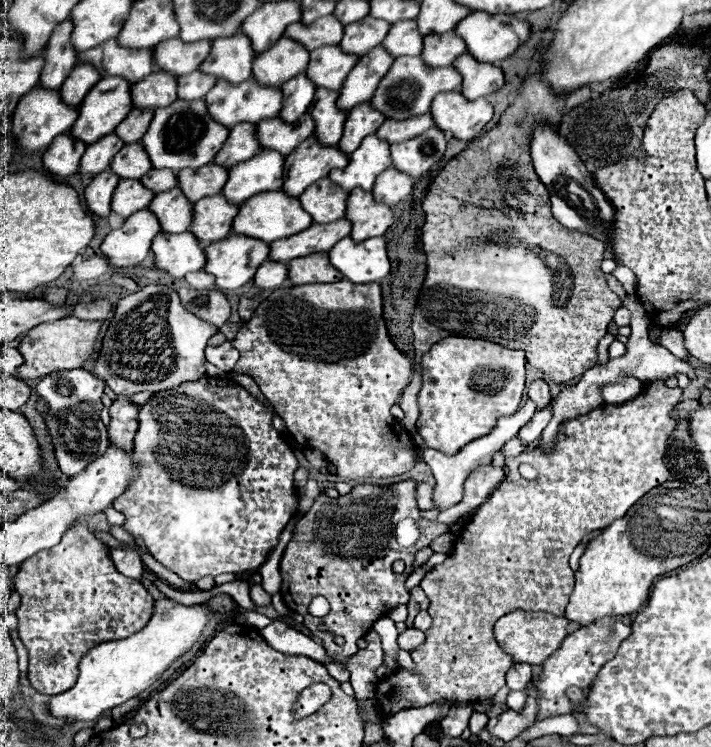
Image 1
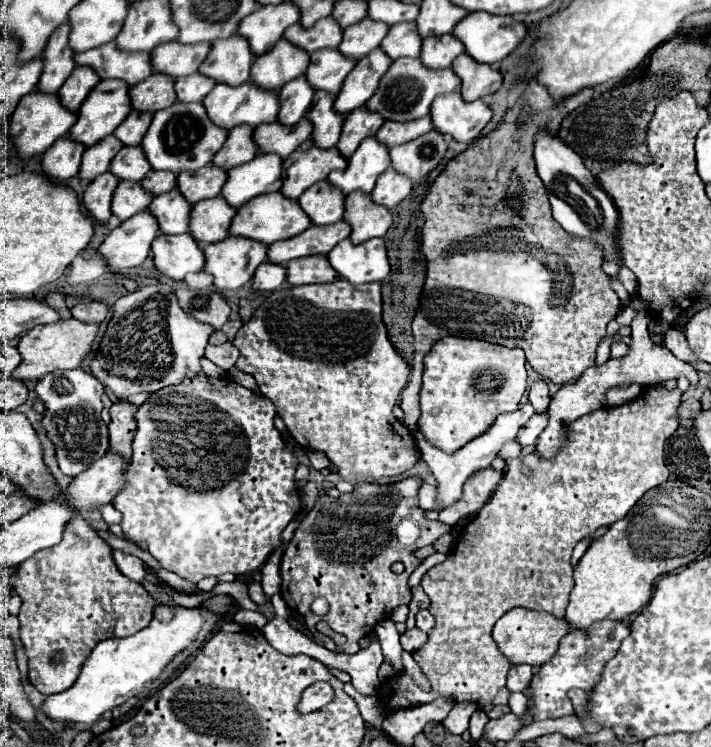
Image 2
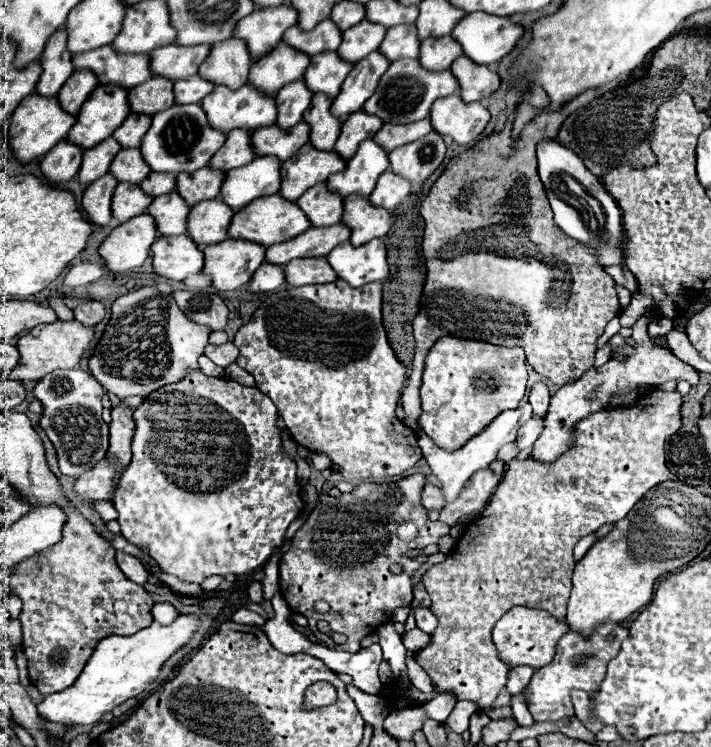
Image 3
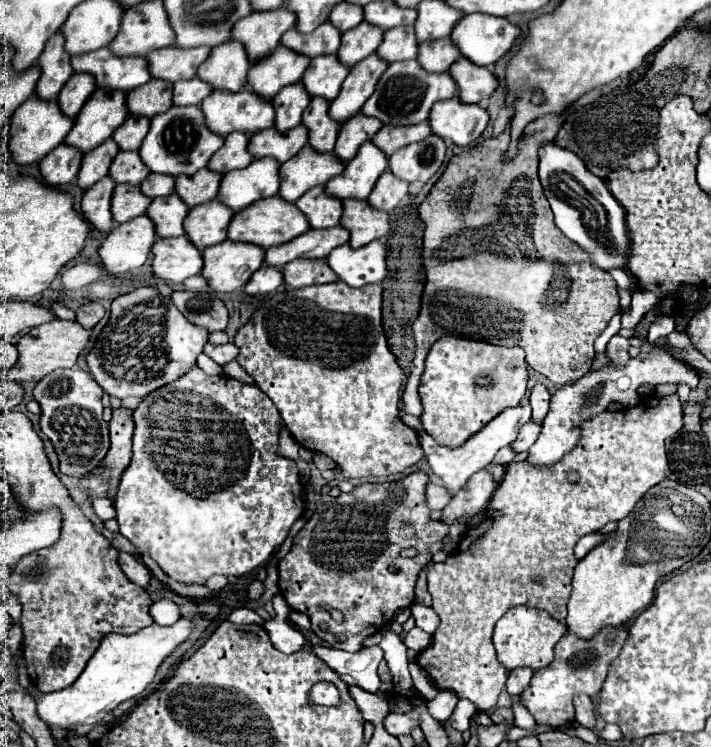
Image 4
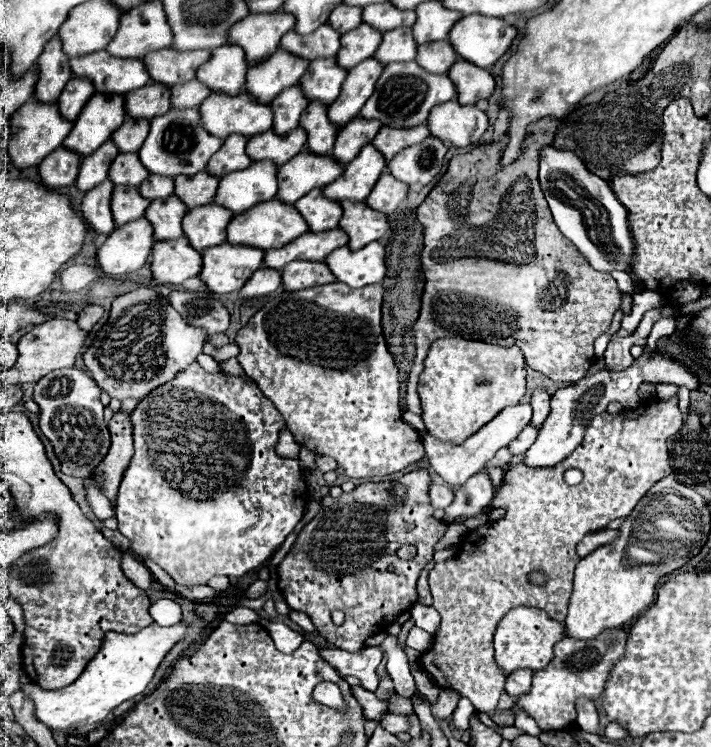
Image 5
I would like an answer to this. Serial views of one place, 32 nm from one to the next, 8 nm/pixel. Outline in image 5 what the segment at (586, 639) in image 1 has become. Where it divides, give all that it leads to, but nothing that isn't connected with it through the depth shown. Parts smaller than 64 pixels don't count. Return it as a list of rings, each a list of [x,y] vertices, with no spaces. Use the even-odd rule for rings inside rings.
[[[616,628],[604,630],[604,634],[598,634],[592,640],[562,638],[554,646],[552,662],[544,670],[534,672],[532,690],[516,700],[514,712],[524,710],[530,718],[536,720],[542,730],[572,728],[576,724],[576,698],[584,696],[590,700],[598,700],[602,696],[614,664],[624,658],[626,636],[628,634],[622,628]]]

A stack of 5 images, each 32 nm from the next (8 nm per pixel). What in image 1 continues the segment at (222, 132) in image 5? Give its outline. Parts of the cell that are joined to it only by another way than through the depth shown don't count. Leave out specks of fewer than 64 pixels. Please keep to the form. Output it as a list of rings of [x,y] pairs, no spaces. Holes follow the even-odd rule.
[[[252,78],[248,82],[240,82],[240,86],[228,86],[228,82],[216,82],[216,86],[206,94],[204,100],[210,116],[226,128],[234,128],[236,124],[242,122],[260,124],[262,120],[272,120],[278,116],[282,106],[280,90],[264,90],[264,86],[256,86]]]

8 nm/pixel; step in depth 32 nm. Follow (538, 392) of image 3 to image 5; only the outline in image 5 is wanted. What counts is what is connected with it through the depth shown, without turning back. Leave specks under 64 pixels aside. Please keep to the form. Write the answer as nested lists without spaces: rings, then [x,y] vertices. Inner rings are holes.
[[[542,388],[534,390],[532,394],[532,408],[534,408],[534,418],[532,418],[532,426],[534,428],[540,428],[544,424],[544,420],[548,418],[550,414],[550,394]]]

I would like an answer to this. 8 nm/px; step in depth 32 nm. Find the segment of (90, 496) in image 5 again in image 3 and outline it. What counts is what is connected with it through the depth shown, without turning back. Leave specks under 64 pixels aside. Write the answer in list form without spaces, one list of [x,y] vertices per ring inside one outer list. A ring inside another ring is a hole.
[[[106,500],[106,502],[96,502],[96,504],[94,504],[94,510],[100,514],[100,518],[102,518],[104,522],[110,522],[110,520],[116,520],[116,518],[118,518],[118,514],[116,514],[116,510],[114,510],[114,506],[112,506],[110,500]]]

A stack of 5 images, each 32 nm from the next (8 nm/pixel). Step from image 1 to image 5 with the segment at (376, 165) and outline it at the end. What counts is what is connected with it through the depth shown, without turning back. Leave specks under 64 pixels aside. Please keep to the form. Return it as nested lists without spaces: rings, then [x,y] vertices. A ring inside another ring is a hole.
[[[368,144],[364,150],[360,150],[360,156],[356,156],[344,168],[342,176],[336,178],[332,186],[324,186],[322,196],[334,202],[342,202],[342,200],[364,202],[384,168],[386,162],[380,158],[380,152],[374,150],[372,144]]]

